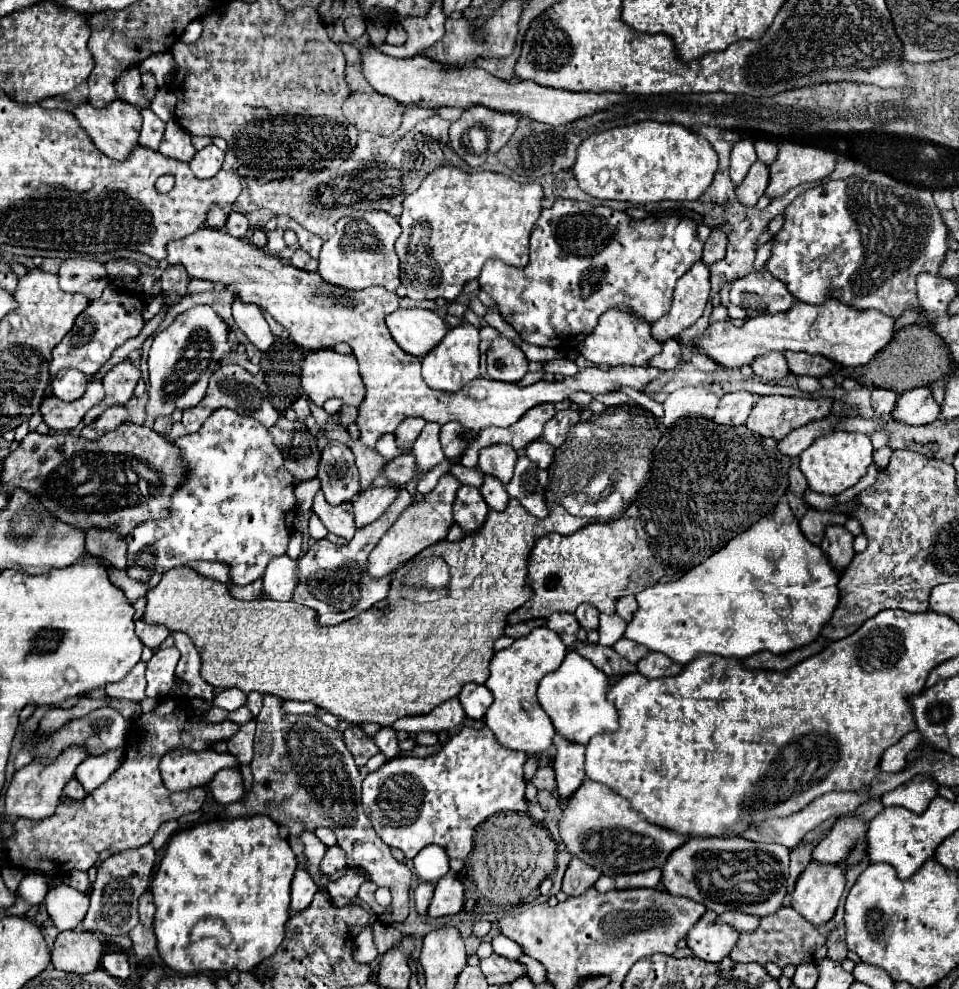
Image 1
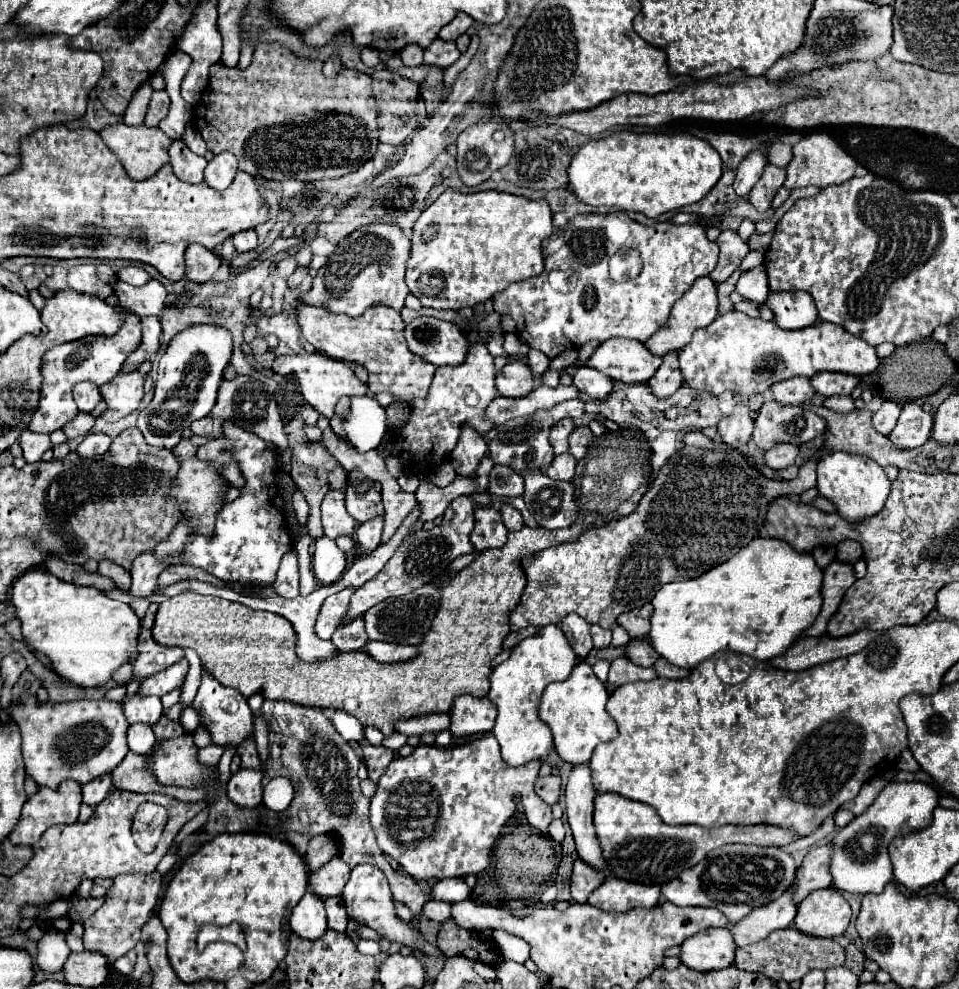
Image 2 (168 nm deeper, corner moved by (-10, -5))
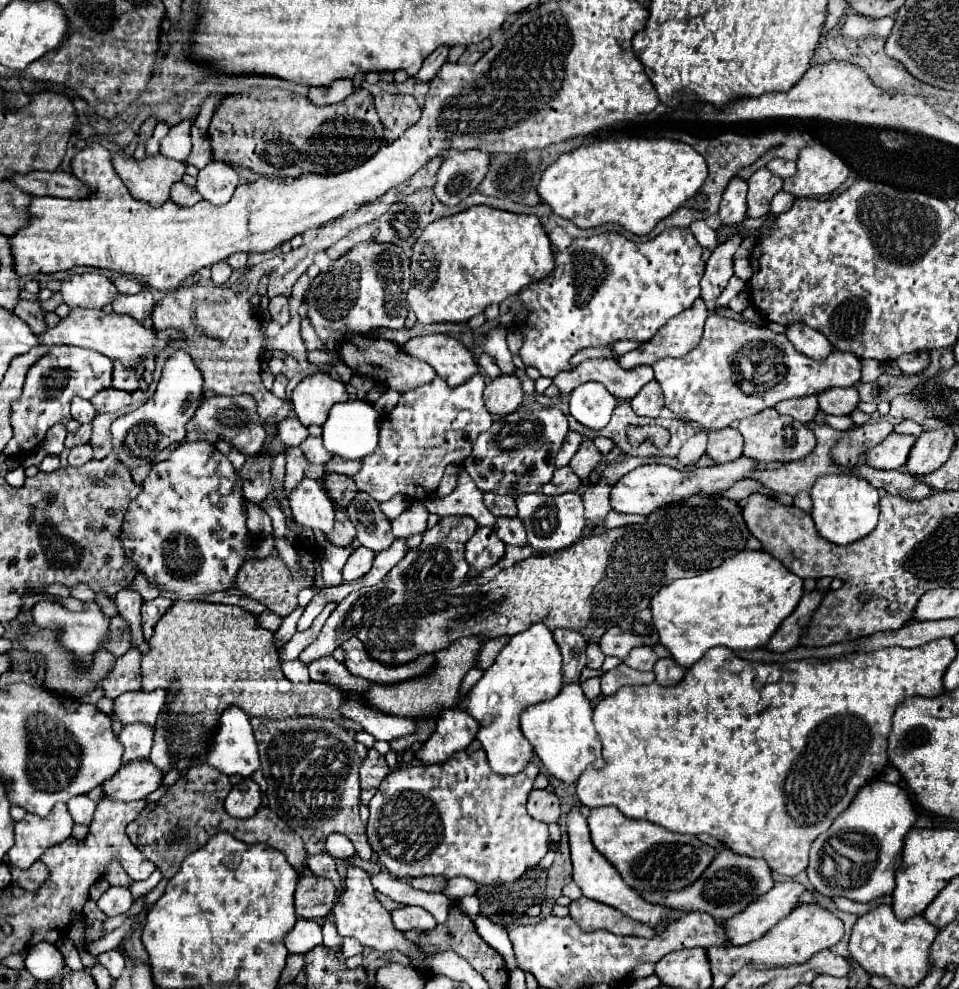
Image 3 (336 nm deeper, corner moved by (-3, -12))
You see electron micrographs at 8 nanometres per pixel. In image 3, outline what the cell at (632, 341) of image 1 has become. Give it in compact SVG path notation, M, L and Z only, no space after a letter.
M616 358L612 360L586 360L572 368L570 372L560 372L552 378L556 388L560 390L560 396L568 396L576 386L586 382L600 382L608 388L616 398L632 400L638 390L654 380L652 366L636 366L632 370L622 370L616 366Z

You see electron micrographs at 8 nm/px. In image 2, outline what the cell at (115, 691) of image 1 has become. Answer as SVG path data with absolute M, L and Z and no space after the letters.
M139 693L123 699L123 711L129 723L155 725L163 713L159 697L143 697Z

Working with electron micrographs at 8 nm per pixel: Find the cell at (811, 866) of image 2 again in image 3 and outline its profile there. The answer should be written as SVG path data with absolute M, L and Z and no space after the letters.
M794 880L774 884L768 894L762 894L762 898L748 904L740 914L722 922L724 930L728 930L728 944L744 946L762 938L796 908L798 896L804 890L806 888Z

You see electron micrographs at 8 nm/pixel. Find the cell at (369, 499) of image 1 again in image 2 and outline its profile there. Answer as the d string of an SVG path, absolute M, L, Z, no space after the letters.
M375 515L375 519L361 523L357 527L357 541L361 543L361 553L371 553L381 543L381 531L383 531L383 515Z

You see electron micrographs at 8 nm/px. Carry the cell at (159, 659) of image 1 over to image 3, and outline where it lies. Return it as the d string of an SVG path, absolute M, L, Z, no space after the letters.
M154 690L154 692L126 692L124 696L118 696L114 700L114 710L112 716L120 720L122 726L128 724L146 724L154 728L156 718L166 702L166 692L164 690Z

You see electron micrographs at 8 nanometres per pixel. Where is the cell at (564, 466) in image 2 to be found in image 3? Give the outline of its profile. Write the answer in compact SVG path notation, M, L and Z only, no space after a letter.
M566 466L566 468L554 470L554 478L542 486L542 492L548 496L554 496L564 492L578 492L580 486L582 486L582 480L572 472L570 466Z

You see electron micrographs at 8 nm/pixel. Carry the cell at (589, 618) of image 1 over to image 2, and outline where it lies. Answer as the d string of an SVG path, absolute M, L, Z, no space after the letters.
M591 625L591 637L593 637L593 645L597 649L603 649L611 643L611 629L603 629L599 625Z

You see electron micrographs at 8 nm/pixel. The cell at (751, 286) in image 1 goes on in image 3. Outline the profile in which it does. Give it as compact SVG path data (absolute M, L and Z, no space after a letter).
M792 324L792 326L788 326L786 336L788 336L788 340L792 342L792 346L800 354L806 354L812 360L824 360L834 350L832 344L824 338L824 334L812 330L812 328L804 326L804 324Z

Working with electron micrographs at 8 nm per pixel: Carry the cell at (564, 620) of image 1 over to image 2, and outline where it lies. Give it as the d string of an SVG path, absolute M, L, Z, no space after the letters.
M567 615L561 621L561 629L565 633L565 637L569 639L575 655L579 659L585 659L587 653L593 649L593 641L591 641L591 633L589 633L589 623L585 619L581 619L579 615Z

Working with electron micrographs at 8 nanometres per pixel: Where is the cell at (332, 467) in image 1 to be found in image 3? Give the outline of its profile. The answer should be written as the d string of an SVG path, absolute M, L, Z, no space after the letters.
M358 492L356 500L346 508L346 512L358 530L358 540L362 546L374 552L382 552L396 540L390 528L390 520L384 516L372 496Z

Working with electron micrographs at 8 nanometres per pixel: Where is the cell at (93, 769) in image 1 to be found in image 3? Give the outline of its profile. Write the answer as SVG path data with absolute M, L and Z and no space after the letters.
M80 794L76 798L72 798L68 802L68 812L72 816L72 820L76 824L84 824L88 826L92 822L92 814L94 814L94 808L96 808L96 802L92 802L88 796Z

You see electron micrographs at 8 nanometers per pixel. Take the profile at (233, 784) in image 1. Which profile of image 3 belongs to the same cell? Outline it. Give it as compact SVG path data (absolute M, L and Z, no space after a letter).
M244 778L240 784L236 784L230 794L226 796L224 808L234 818L250 818L256 814L260 806L260 788L254 780Z

